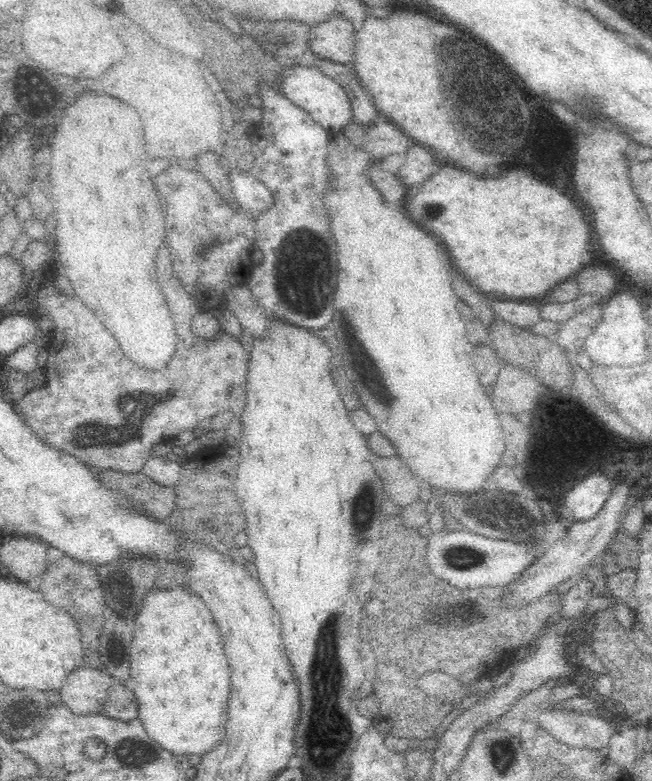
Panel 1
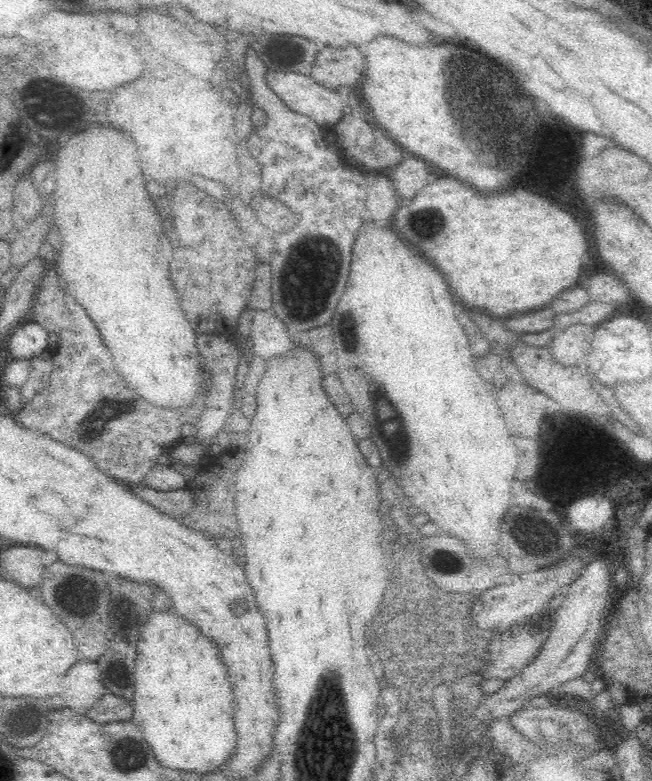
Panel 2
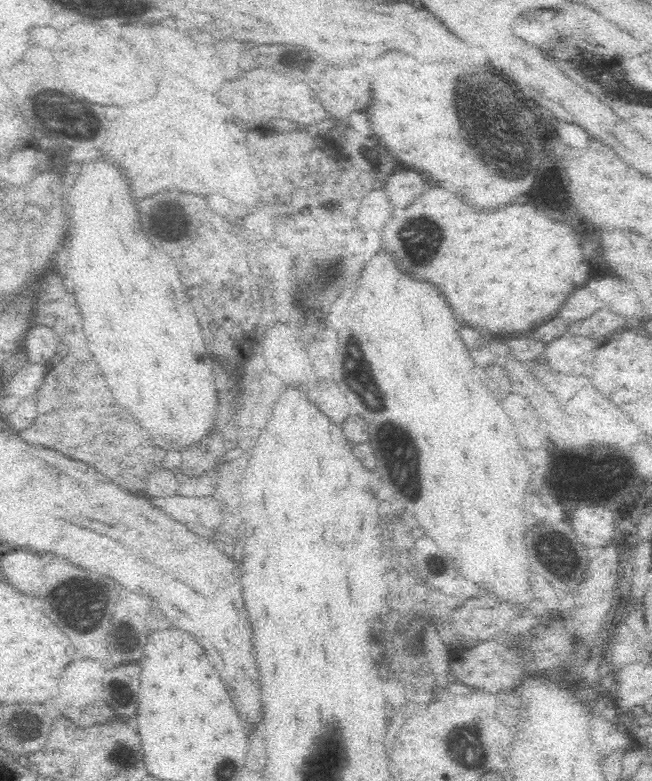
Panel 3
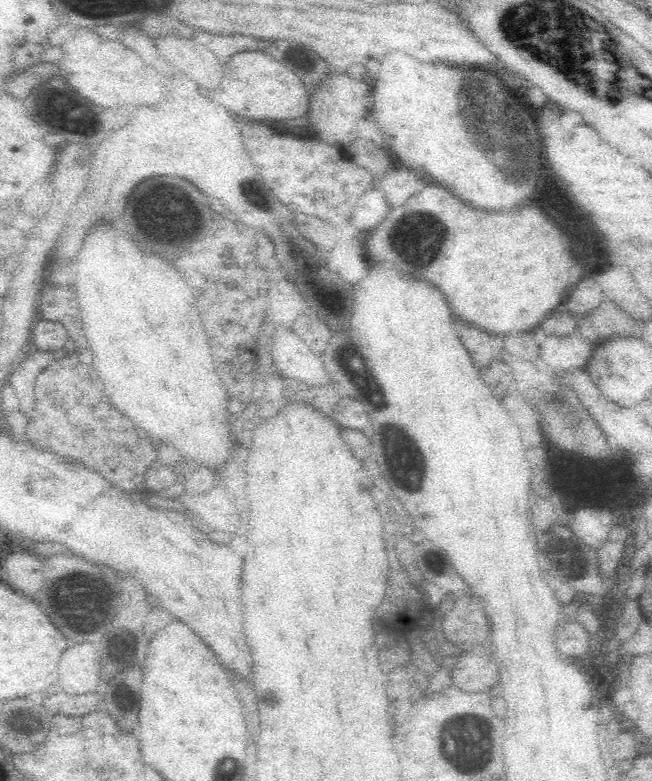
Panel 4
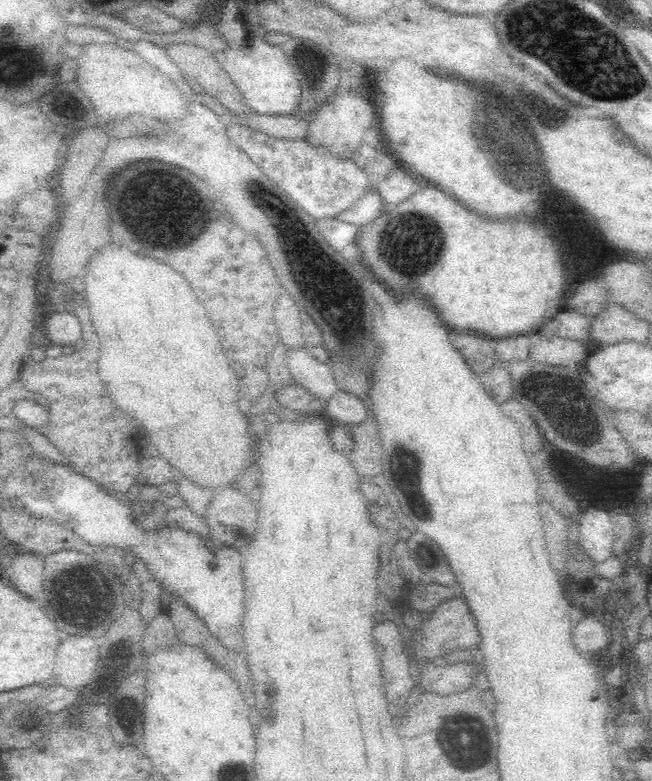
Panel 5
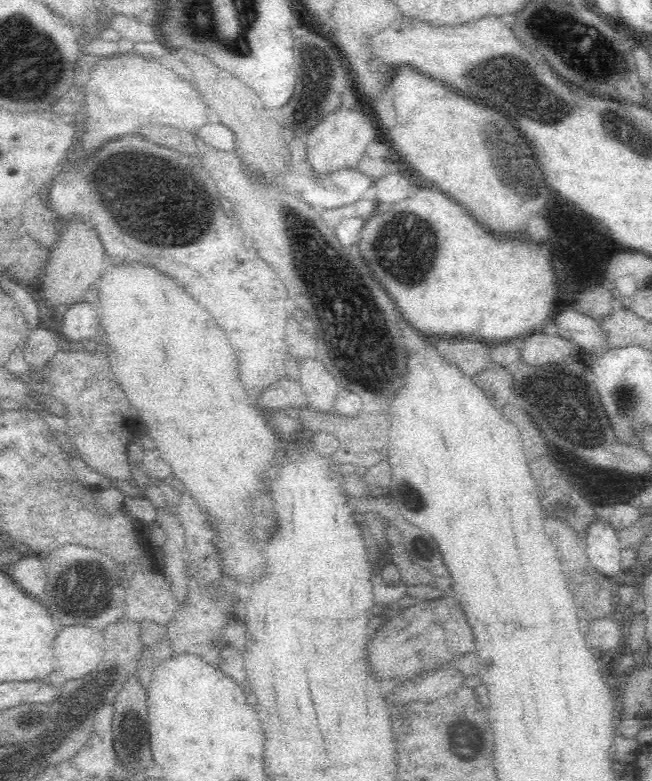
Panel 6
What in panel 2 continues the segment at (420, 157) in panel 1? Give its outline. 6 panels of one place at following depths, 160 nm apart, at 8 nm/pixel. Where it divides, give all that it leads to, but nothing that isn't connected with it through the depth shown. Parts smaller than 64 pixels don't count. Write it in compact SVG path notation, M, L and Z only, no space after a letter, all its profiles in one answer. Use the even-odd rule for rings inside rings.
M414 156L406 158L388 173L398 195L404 199L416 197L426 184L436 182L439 174L432 169L431 164Z

